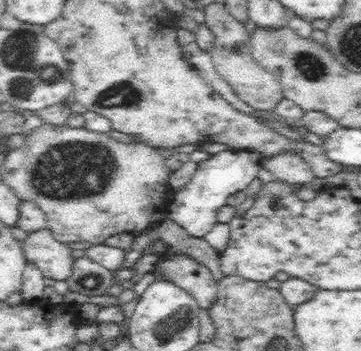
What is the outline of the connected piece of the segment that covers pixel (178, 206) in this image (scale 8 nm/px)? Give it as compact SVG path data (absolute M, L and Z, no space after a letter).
M227 150L198 163L198 169L190 179L190 183L187 183L182 191L171 193L168 215L165 217L178 223L188 237L204 238L204 235L208 235L212 227L218 223L216 215L227 204L226 199L233 193L245 191L248 185L258 177L263 167L263 160L262 155L253 152Z

